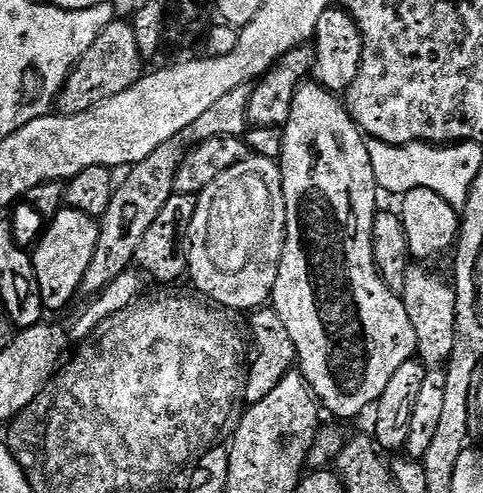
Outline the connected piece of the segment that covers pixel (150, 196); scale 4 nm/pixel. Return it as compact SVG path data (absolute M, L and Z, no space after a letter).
M250 87L229 90L229 94L222 96L215 105L209 106L209 110L205 110L205 114L201 114L201 118L193 122L193 126L183 131L181 139L176 138L157 146L157 150L153 150L149 158L130 165L126 173L128 176L123 181L118 181L115 193L111 195L109 210L105 210L105 214L98 221L97 248L93 254L93 262L89 262L89 268L85 270L82 295L87 295L87 298L98 296L111 285L113 278L117 278L132 267L137 246L141 246L141 238L145 238L145 230L153 226L157 214L161 214L161 206L165 206L165 202L169 202L169 198L175 192L175 174L183 164L185 155L182 143L194 146L213 138L242 137L249 128L247 107L250 97Z

